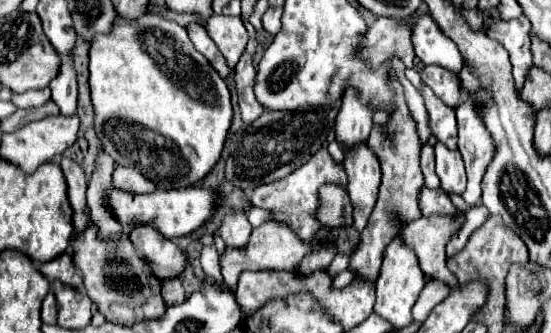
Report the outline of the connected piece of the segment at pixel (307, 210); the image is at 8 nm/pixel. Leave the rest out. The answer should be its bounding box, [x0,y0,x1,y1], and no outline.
[252,148,346,240]

